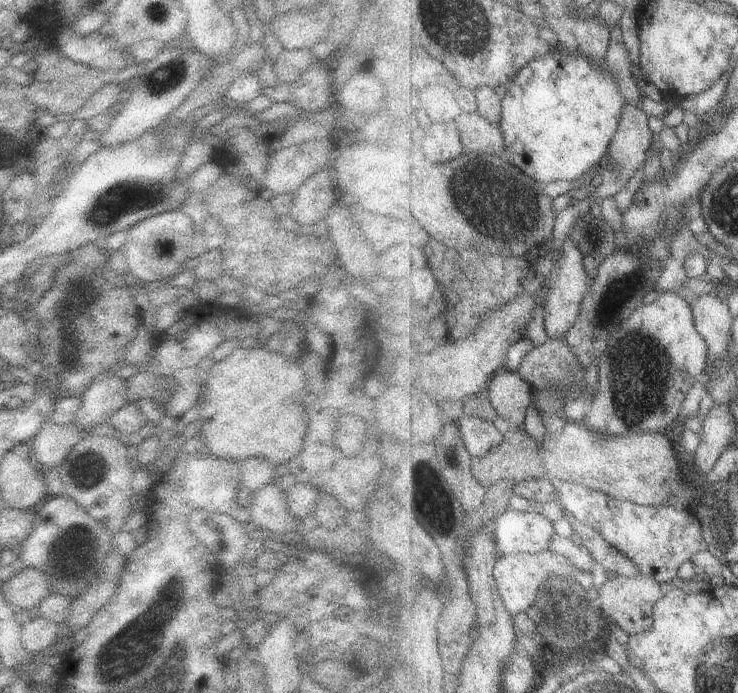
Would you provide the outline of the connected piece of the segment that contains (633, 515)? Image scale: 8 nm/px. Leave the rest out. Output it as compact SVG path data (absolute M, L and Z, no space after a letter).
M564 482L562 490L560 490L560 502L562 506L566 506L578 520L586 522L588 526L592 526L594 530L598 530L612 546L616 546L618 550L622 550L626 556L630 556L636 566L640 568L640 572L645 577L658 579L669 588L672 580L678 578L678 572L682 568L682 564L693 561L696 554L709 549L704 532L702 532L702 522L689 510L678 510L674 506L648 506L634 504L627 500L618 500L606 492L597 491L586 486L578 486L574 482Z

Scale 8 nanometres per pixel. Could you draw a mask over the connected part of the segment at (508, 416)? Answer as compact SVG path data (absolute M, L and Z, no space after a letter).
M502 370L488 390L496 412L512 427L523 426L528 408L534 406L534 388L518 371Z

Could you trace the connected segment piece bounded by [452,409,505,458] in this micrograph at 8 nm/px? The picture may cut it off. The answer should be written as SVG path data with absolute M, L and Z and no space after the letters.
M453 409L452 416L458 422L462 432L460 434L462 442L466 442L466 448L468 452L472 452L472 456L482 458L496 446L502 446L505 434L496 428L494 422L480 417L471 417L456 409Z

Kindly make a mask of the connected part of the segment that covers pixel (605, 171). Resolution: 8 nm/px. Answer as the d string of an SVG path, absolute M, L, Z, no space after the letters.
M626 103L622 112L622 122L620 124L620 131L614 137L610 152L600 169L600 173L603 176L603 182L590 194L588 202L594 206L603 199L612 198L616 194L620 194L626 184L636 176L638 170L643 170L649 160L648 152L654 144L654 132L650 130L650 116L642 110L641 107L632 106L632 104Z

